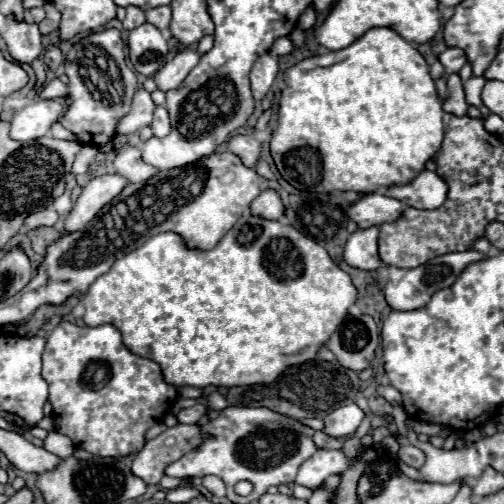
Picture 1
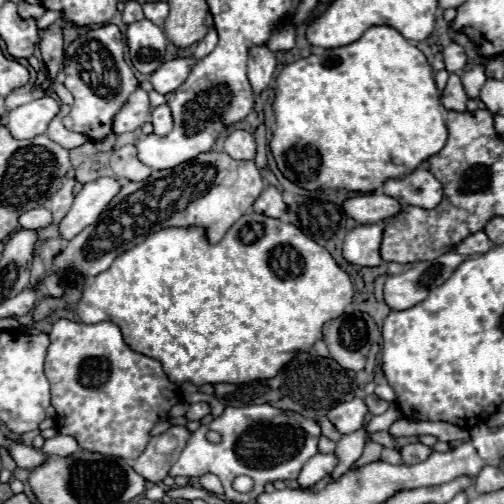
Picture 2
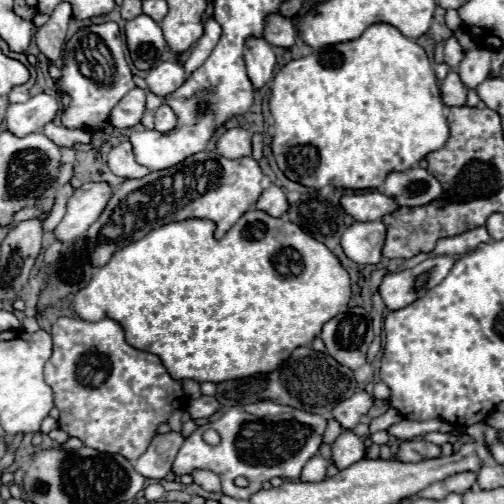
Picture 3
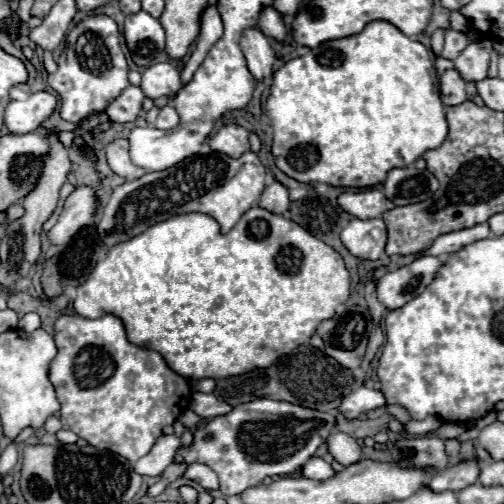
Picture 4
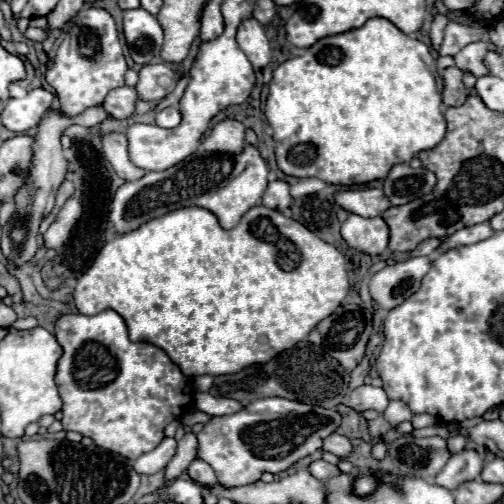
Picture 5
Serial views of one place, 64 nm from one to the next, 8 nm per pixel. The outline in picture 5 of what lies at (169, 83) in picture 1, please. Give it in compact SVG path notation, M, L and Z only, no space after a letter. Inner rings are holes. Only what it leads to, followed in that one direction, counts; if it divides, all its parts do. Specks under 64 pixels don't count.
M148 64L142 66L136 84L138 96L142 100L158 102L176 88L176 74L168 64Z

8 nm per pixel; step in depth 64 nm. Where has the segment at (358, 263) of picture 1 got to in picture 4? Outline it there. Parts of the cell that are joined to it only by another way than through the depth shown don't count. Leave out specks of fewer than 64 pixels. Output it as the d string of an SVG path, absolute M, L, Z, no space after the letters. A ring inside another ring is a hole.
M352 218L340 234L348 252L360 260L378 260L386 246L386 226L382 218L358 220Z

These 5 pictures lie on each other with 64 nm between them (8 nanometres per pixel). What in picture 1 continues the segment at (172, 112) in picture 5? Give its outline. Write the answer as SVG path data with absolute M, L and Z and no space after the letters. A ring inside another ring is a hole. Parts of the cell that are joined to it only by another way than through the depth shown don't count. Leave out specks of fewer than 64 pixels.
M158 106L158 108L156 108L154 120L152 120L150 128L152 128L152 132L154 132L156 138L168 136L168 132L170 132L170 120L168 120L168 112L166 112L164 106Z

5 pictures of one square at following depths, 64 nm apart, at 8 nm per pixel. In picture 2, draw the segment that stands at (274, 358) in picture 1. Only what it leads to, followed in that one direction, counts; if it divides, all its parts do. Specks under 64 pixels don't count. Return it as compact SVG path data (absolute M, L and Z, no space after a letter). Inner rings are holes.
M252 212L252 214L244 214L226 232L226 236L214 246L206 242L200 228L166 228L166 230L150 234L144 242L134 246L132 250L120 254L106 272L98 274L88 284L86 296L82 294L82 298L78 302L78 314L80 314L80 320L86 324L98 324L102 320L110 320L110 322L118 324L118 328L124 334L124 342L134 352L140 352L140 354L150 356L154 360L160 360L168 380L174 384L182 384L182 382L190 382L196 386L248 384L252 380L270 380L272 376L276 376L276 372L284 364L288 364L288 360L292 360L292 356L296 356L296 352L310 352L314 342L322 340L324 324L334 318L340 318L344 314L344 308L352 302L352 296L354 296L354 288L352 288L350 276L334 262L334 258L330 256L330 252L324 246L316 244L312 238L302 234L294 224L284 224L280 220Z

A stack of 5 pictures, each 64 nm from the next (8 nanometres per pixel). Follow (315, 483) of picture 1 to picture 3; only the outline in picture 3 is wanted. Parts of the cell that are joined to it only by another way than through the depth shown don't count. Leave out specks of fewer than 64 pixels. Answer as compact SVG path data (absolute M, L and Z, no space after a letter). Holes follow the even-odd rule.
M312 456L312 460L306 462L300 480L308 480L308 482L316 482L318 476L326 476L326 468L332 464L332 460L326 460L322 456Z

